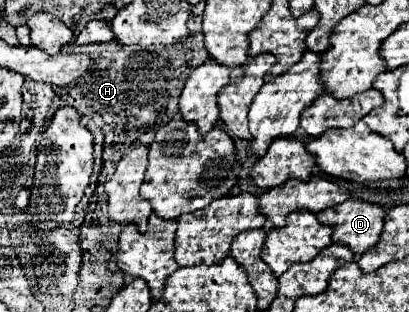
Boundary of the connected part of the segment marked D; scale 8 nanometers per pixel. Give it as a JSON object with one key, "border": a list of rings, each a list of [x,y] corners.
{"border":[[[349,198],[343,204],[317,212],[317,218],[335,228],[333,242],[345,244],[353,254],[363,254],[377,244],[385,210],[379,204]]]}

